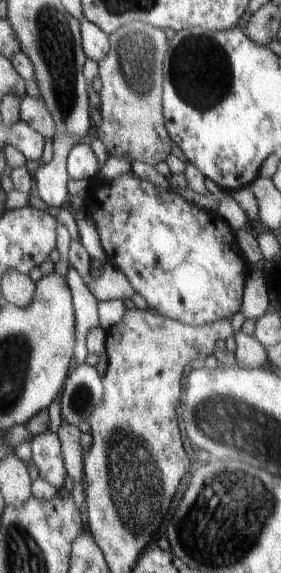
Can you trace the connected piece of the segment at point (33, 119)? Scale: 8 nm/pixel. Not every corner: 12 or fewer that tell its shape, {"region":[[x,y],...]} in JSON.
{"region":[[26,95],[20,117],[45,137],[58,133],[45,100]]}

